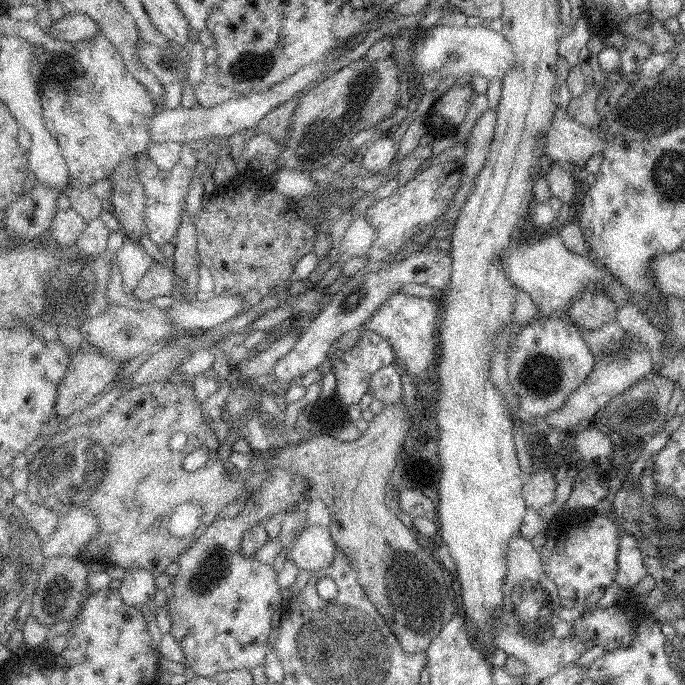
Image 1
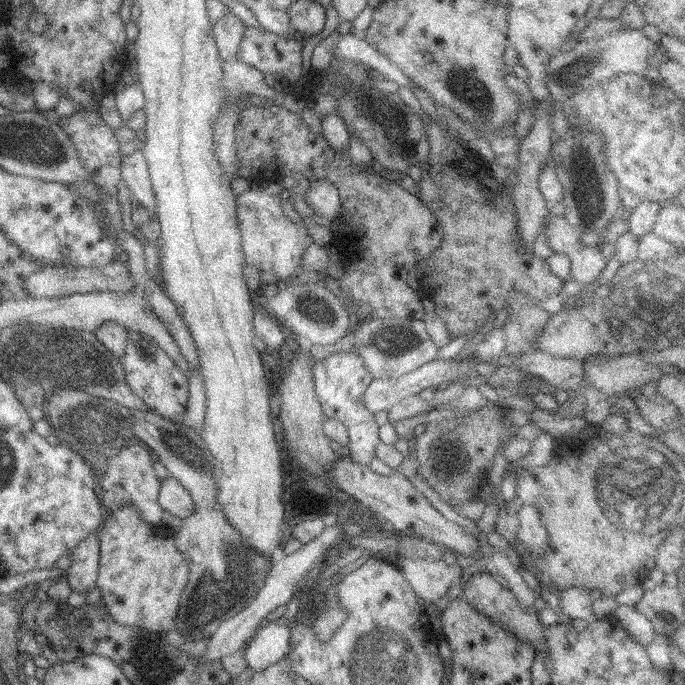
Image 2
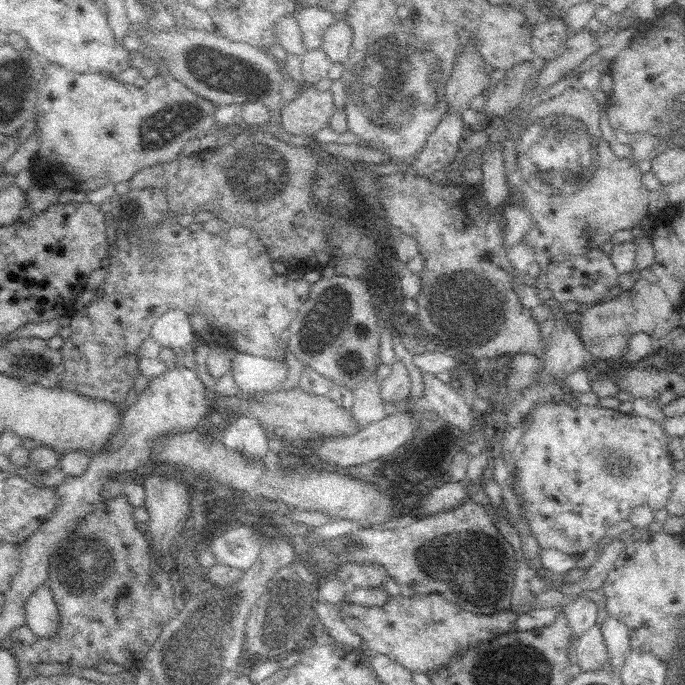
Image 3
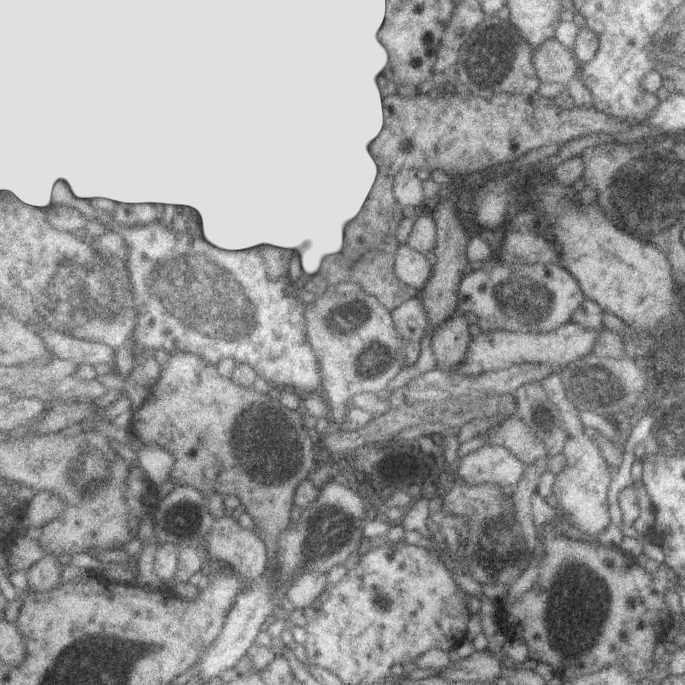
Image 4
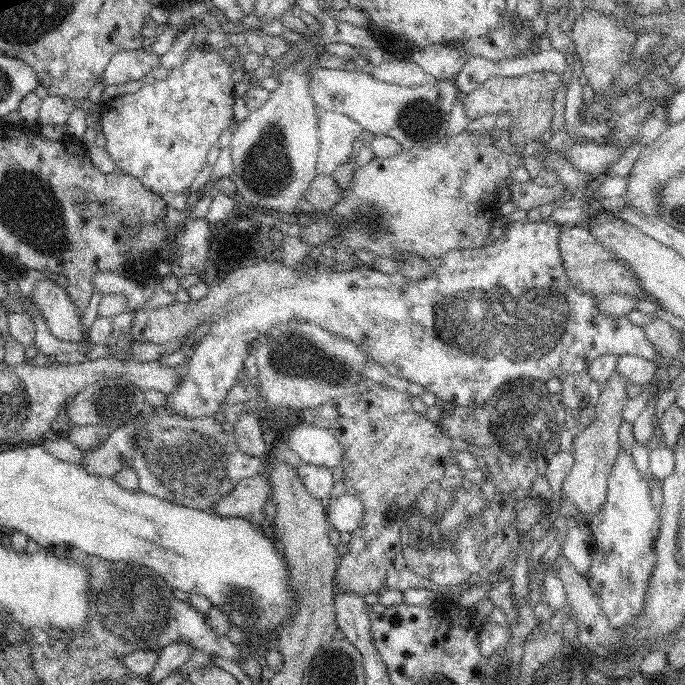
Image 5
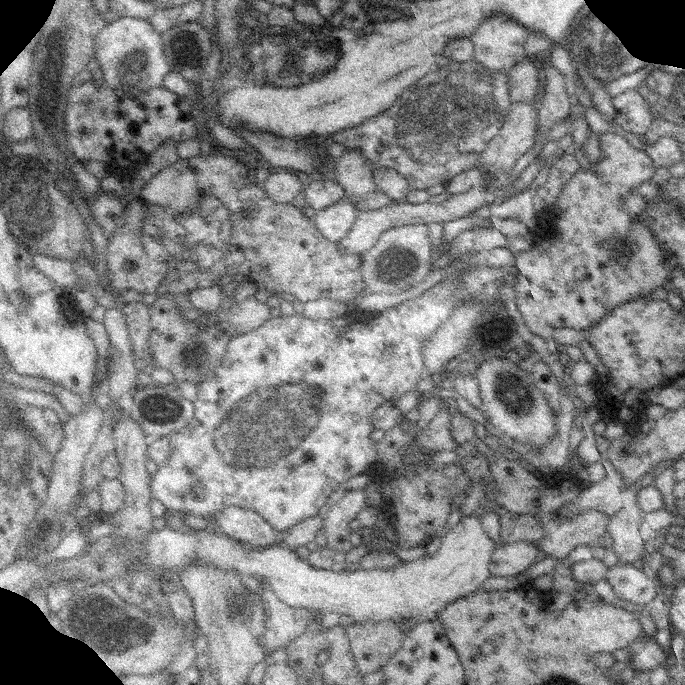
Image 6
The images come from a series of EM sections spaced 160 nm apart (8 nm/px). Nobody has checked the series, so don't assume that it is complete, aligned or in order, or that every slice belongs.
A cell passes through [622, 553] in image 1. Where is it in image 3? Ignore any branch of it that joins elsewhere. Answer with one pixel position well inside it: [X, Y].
[399, 680]

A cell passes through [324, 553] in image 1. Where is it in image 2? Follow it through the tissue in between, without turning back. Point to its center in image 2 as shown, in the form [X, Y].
[427, 580]

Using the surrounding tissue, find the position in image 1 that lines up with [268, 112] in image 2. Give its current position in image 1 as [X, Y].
[460, 70]

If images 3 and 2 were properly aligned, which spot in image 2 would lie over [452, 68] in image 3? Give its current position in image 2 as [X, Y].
[674, 356]

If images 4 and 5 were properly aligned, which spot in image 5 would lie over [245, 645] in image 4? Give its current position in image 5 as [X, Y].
[304, 22]

